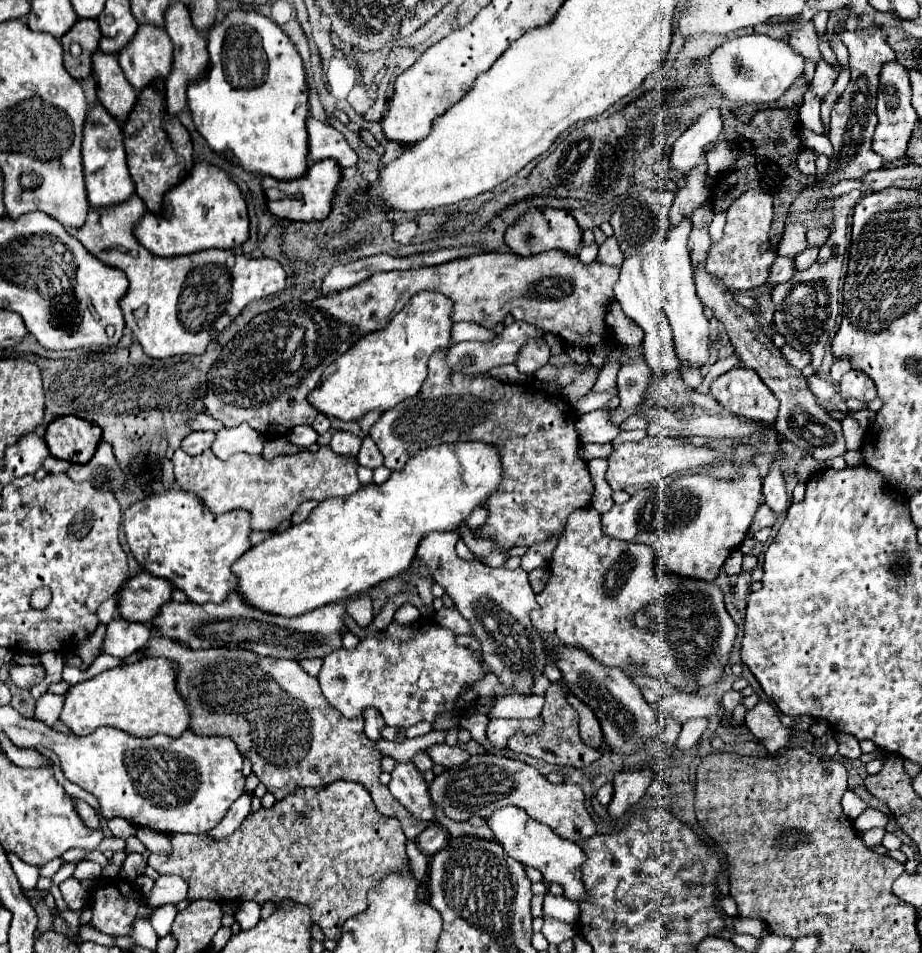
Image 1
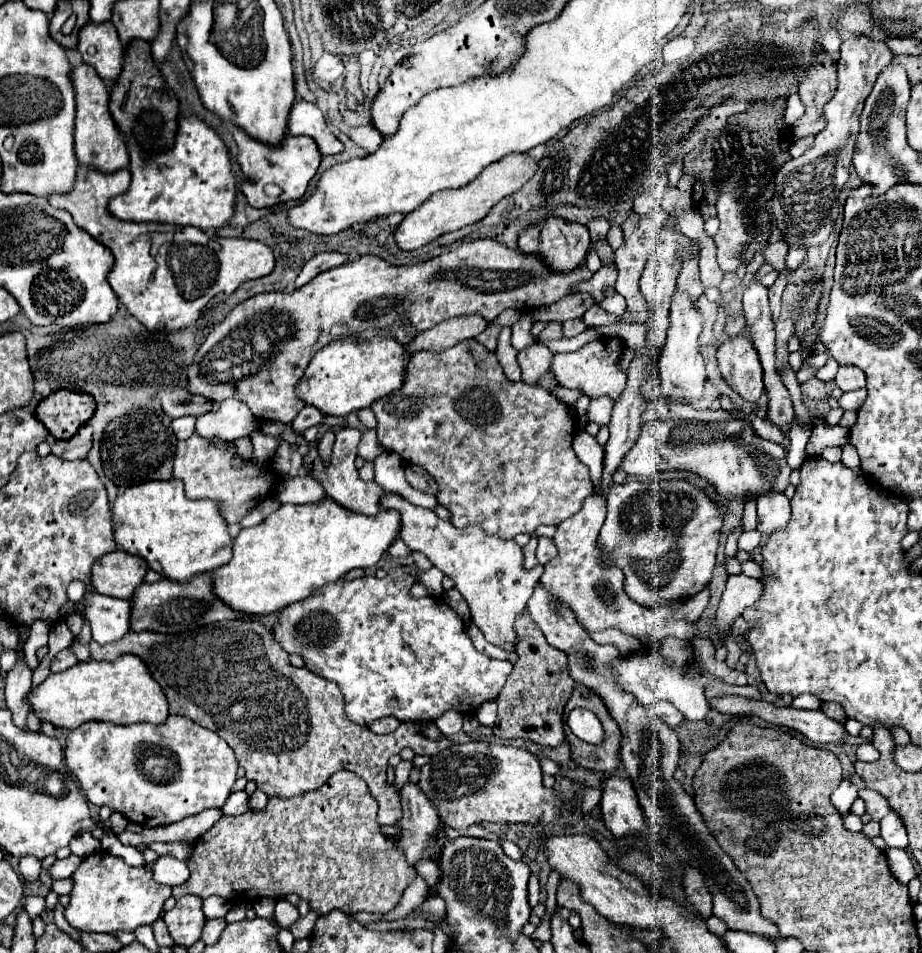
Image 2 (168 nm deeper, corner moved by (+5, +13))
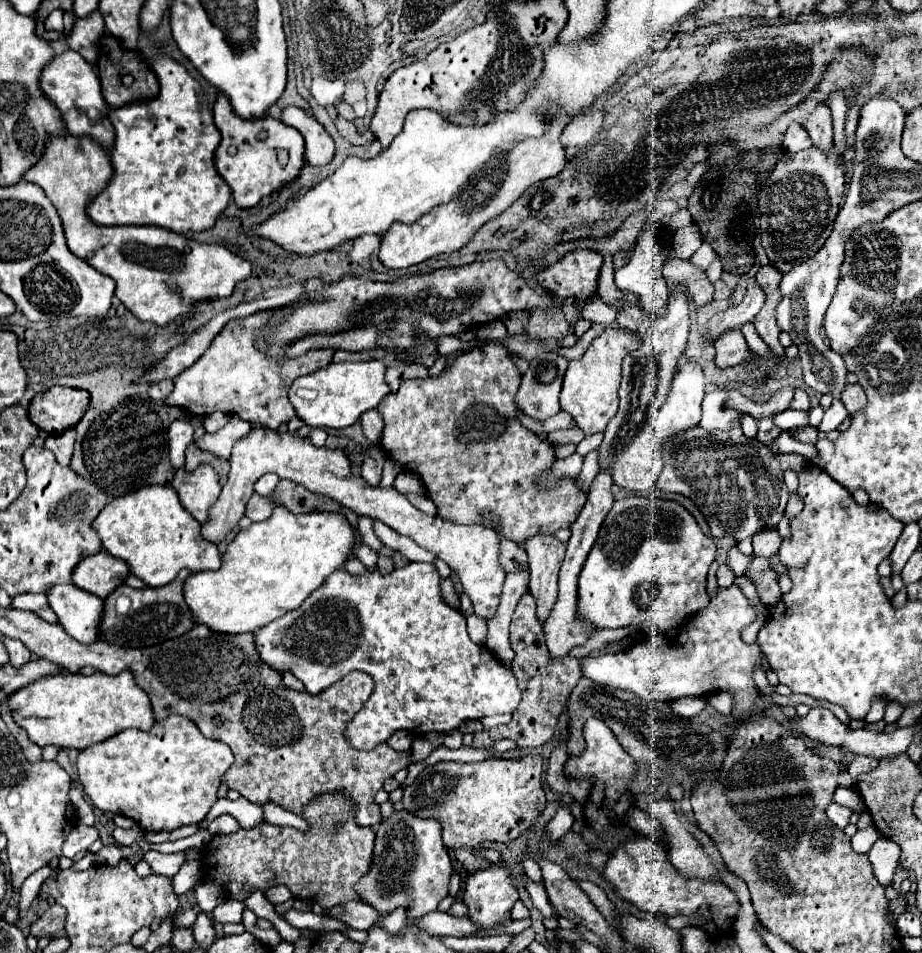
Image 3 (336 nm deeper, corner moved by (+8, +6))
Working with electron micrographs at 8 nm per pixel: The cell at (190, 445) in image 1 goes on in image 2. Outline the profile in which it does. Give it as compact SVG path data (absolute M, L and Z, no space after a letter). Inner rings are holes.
M180 416L180 418L174 418L172 420L172 428L174 428L174 434L178 440L186 440L194 434L194 422L196 418L194 416Z

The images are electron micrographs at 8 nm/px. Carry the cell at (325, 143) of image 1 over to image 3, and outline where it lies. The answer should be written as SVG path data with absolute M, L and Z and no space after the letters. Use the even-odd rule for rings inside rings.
M285 107L281 111L281 121L293 129L297 129L305 139L305 161L307 165L327 165L335 155L335 141L323 129L323 125L307 115L307 111L299 107Z

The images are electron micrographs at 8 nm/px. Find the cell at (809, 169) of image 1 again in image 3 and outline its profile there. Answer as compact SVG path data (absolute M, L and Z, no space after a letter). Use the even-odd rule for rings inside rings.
M819 103L815 111L805 119L803 129L809 133L813 145L821 149L829 149L833 143L833 123L831 123L831 111L827 103Z

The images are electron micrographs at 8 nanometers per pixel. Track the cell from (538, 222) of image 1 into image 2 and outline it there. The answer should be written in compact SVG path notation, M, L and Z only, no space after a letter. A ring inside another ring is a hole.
M548 218L544 222L544 228L540 224L536 224L528 230L524 230L520 234L518 246L520 246L520 252L538 256L552 272L570 272L584 264L588 252L592 250L592 240L590 240L588 228L578 226L578 224L568 224L560 218Z

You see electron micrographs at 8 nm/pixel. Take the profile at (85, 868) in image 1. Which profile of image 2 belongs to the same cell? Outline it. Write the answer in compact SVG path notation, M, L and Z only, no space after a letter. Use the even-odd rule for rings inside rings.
M70 854L70 856L68 856L68 858L64 858L64 860L56 860L56 862L48 868L48 874L50 874L50 878L52 878L52 880L70 878L70 876L74 874L74 870L80 866L80 862L82 862L82 858L78 858L78 856L74 856L74 854Z

